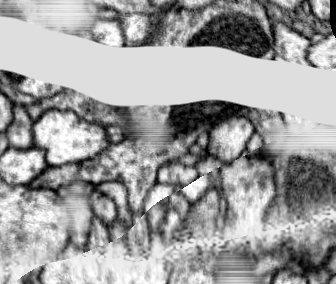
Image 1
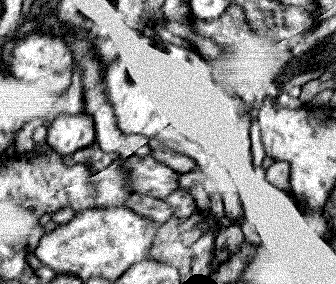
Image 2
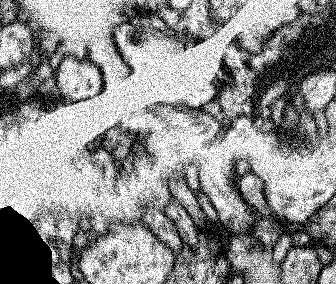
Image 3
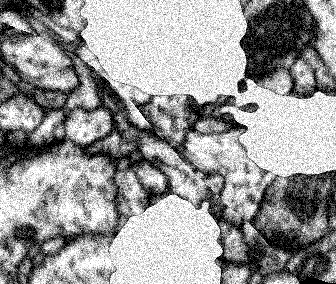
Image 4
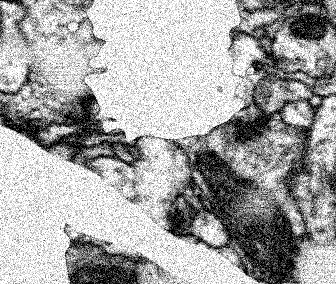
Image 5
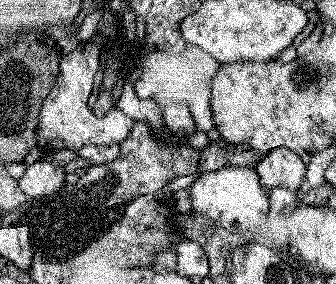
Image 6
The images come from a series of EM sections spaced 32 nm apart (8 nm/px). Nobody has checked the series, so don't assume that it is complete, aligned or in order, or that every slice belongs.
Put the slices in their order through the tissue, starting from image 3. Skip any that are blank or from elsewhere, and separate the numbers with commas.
3, 2, 4, 5, 6, 1

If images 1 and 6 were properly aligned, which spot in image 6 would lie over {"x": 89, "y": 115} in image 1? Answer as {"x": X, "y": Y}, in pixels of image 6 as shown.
{"x": 210, "y": 222}

